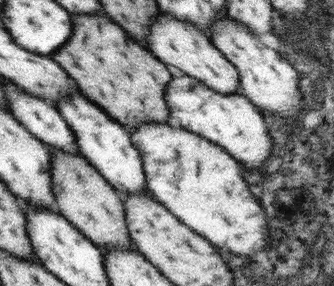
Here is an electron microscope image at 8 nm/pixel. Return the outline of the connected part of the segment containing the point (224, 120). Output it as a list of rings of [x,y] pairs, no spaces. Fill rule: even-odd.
[[[186,74],[171,77],[165,88],[165,99],[169,108],[169,125],[186,129],[225,148],[249,178],[262,173],[262,165],[270,158],[272,142],[268,136],[268,126],[262,122],[262,112],[250,99],[238,93],[220,94]]]

